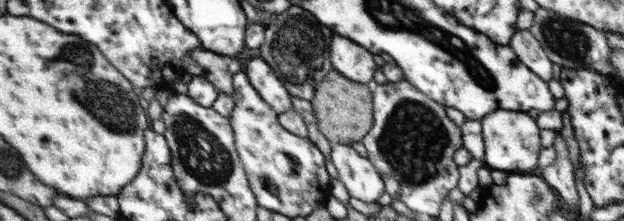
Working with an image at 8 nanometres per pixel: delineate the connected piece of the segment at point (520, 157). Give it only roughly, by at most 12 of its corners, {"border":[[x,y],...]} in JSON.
{"border":[[495,110],[480,120],[484,162],[531,173],[539,127],[527,112]]}

